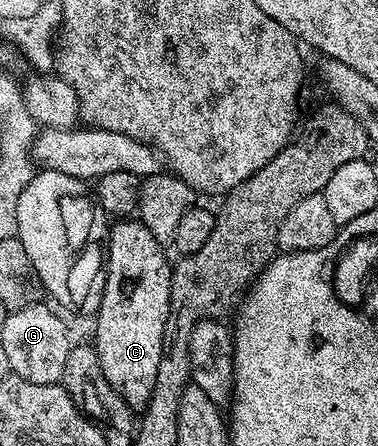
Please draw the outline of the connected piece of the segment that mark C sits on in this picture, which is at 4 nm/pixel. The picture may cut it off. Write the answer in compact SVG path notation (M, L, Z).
M120 219L109 228L106 238L106 264L104 266L104 290L100 310L95 313L96 341L94 348L100 361L100 376L117 393L119 400L129 410L143 411L154 391L158 376L158 363L162 359L163 335L170 311L170 287L172 265L165 246L150 235L150 231L139 219Z

